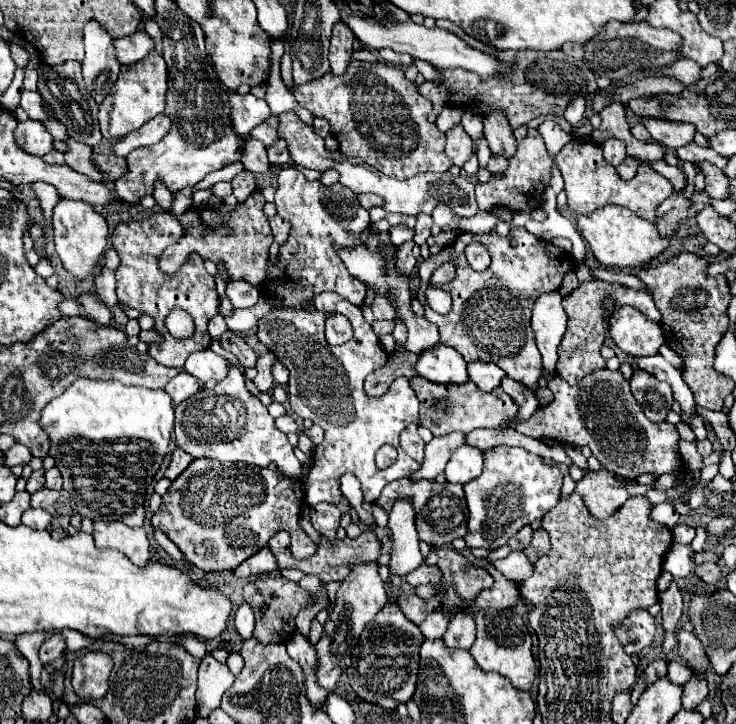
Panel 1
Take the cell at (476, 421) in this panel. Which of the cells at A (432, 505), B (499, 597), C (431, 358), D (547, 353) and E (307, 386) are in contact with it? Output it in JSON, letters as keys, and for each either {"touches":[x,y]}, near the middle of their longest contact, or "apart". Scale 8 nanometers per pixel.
{"A":"apart","B":"apart","C":{"touches":[440,383]},"D":"apart","E":{"touches":[417,399]}}

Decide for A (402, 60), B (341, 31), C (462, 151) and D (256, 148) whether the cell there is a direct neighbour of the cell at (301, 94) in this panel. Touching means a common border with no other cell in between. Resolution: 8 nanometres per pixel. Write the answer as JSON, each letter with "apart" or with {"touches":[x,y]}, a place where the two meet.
{"A":{"touches":[391,64]},"B":{"touches":[342,73]},"C":{"touches":[445,152]},"D":"apart"}

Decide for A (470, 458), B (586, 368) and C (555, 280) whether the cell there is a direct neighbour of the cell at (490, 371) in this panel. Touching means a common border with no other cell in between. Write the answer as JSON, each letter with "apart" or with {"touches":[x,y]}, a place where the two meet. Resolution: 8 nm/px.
{"A":"apart","B":"apart","C":{"touches":[491,363]}}

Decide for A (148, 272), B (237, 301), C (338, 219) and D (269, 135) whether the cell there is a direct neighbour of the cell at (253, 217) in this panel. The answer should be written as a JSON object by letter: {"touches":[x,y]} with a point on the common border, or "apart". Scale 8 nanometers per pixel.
{"A":{"touches":[174,243]},"B":{"touches":[246,280]},"C":{"touches":[265,272]},"D":"apart"}

